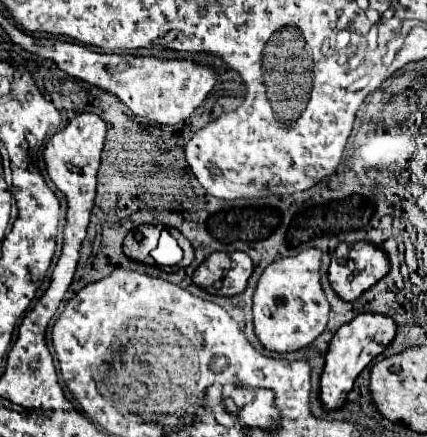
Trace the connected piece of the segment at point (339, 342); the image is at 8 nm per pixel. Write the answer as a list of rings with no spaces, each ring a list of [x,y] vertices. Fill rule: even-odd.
[[[361,313],[353,317],[349,323],[341,325],[337,333],[333,335],[327,351],[325,371],[321,375],[321,403],[325,409],[337,409],[345,403],[345,395],[353,387],[355,377],[379,355],[383,349],[393,341],[397,333],[397,323],[391,317],[385,315],[373,315],[373,313]]]

